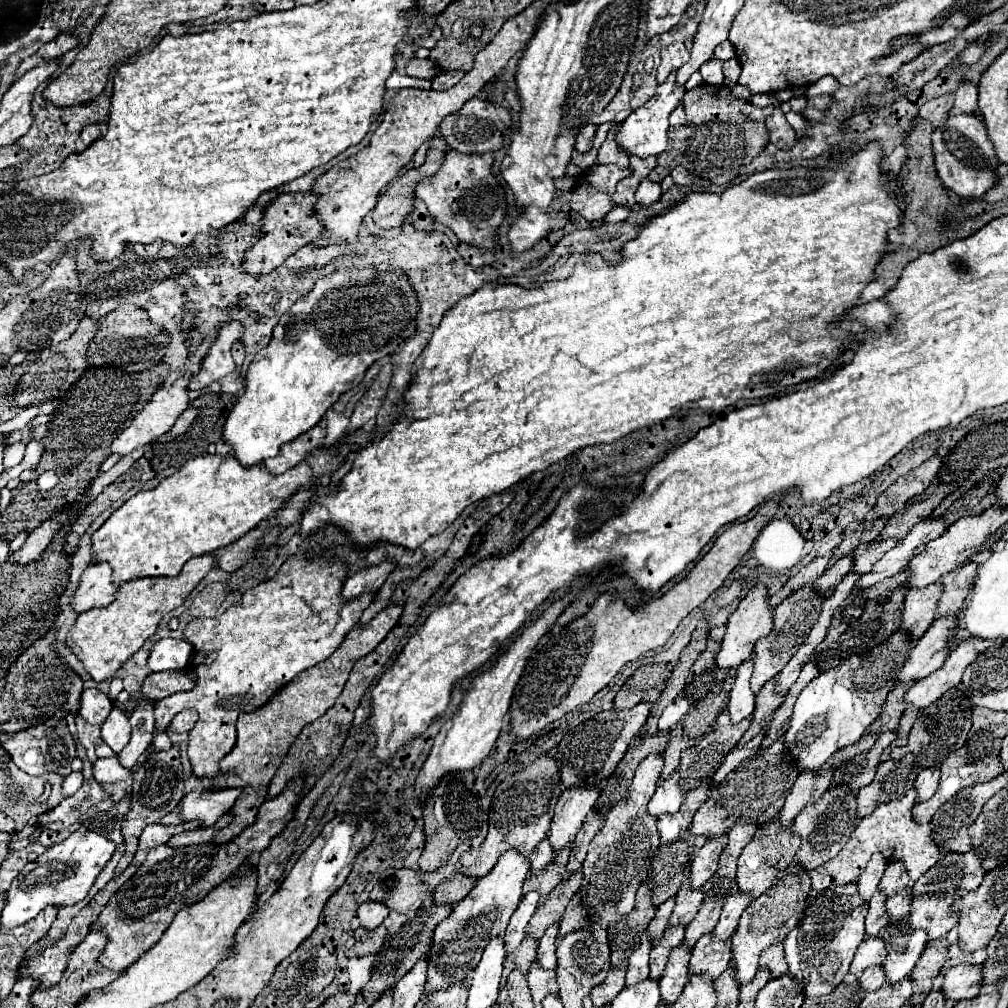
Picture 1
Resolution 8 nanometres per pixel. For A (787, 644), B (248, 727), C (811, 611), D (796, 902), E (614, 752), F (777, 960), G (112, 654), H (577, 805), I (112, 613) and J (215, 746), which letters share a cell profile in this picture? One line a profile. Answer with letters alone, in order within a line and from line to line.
A C
B
D
E
F
G I
H
J

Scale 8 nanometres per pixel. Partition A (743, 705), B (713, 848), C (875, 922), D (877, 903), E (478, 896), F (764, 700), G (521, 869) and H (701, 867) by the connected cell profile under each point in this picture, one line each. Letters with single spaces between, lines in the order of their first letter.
A
B H
C D
E G
F

